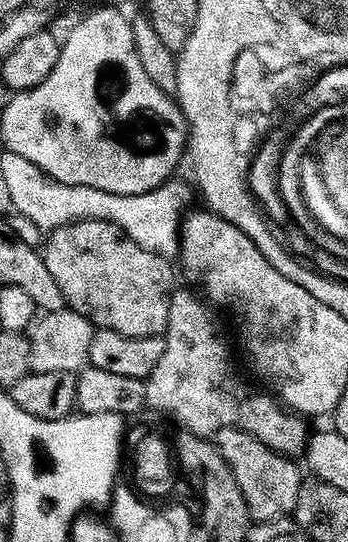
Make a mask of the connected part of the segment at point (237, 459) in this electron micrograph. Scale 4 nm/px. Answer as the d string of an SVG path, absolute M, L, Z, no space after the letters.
M218 429L214 442L218 453L222 453L222 461L230 465L234 481L238 481L238 489L246 501L249 520L261 523L292 515L302 482L302 474L300 475L299 469L296 468L295 458L270 449L270 445L262 445L258 437L242 429Z

